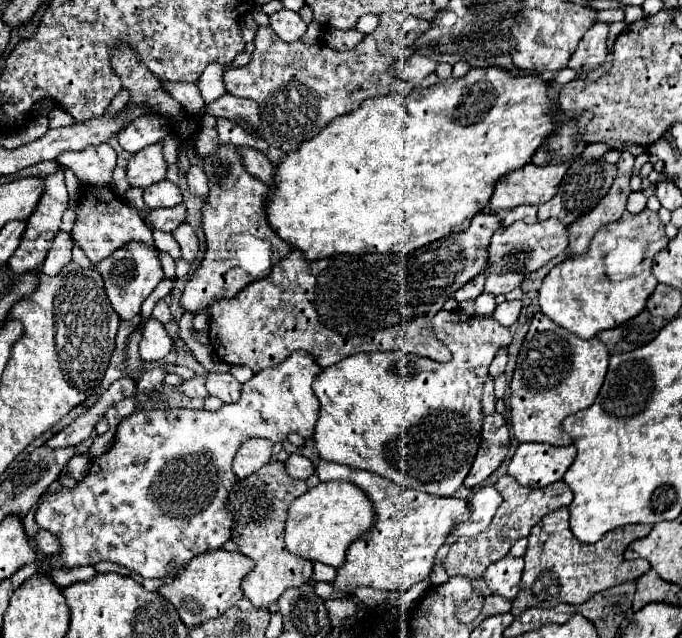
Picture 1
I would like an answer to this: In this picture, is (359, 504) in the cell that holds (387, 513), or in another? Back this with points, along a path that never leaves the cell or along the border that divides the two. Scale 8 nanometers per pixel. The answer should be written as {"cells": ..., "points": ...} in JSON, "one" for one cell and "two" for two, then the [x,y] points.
{"cells":"two","points":[[321,482],[342,480],[354,483],[364,493],[368,494],[377,515],[372,530],[360,540],[355,540],[350,545],[345,563],[337,570]]}

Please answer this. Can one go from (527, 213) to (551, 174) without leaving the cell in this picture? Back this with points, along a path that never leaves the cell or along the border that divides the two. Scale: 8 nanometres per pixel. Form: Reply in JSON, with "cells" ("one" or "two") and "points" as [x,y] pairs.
{"cells":"two","points":[[504,212],[510,209],[514,209],[514,207],[519,207],[520,205],[539,206]]}

